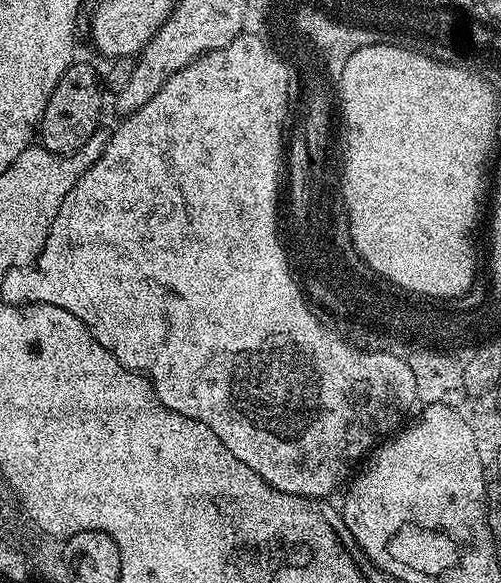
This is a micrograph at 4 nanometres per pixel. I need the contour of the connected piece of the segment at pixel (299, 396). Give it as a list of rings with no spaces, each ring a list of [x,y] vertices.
[[[247,36],[234,37],[225,47],[214,49],[211,53],[206,53],[193,63],[189,63],[181,71],[177,71],[177,75],[170,77],[165,83],[165,87],[161,87],[161,91],[157,91],[157,95],[153,95],[153,99],[149,99],[149,103],[145,103],[145,107],[141,107],[141,111],[126,114],[120,120],[123,122],[111,129],[111,138],[107,140],[105,151],[97,159],[97,163],[93,163],[93,167],[89,167],[89,171],[85,171],[85,175],[81,175],[81,179],[77,179],[73,191],[69,191],[69,195],[65,195],[65,203],[61,203],[61,207],[57,211],[57,219],[53,219],[53,227],[49,227],[48,239],[42,252],[39,253],[38,263],[45,272],[51,273],[51,277],[71,281],[71,289],[95,304],[95,309],[99,309],[100,320],[94,335],[101,343],[101,347],[105,347],[111,352],[132,373],[142,373],[155,388],[157,399],[161,399],[161,403],[165,403],[165,407],[169,407],[169,411],[177,411],[177,415],[189,415],[189,419],[197,419],[197,423],[205,423],[205,427],[209,427],[209,431],[213,431],[213,435],[217,435],[217,439],[221,439],[221,443],[225,443],[225,447],[229,451],[233,451],[233,455],[237,455],[237,459],[241,459],[241,463],[245,463],[245,467],[249,467],[249,471],[257,471],[257,475],[261,475],[261,479],[265,479],[265,483],[277,487],[277,491],[316,499],[315,497],[327,497],[331,492],[336,492],[339,487],[338,477],[343,476],[343,473],[347,471],[347,465],[351,465],[352,460],[363,453],[363,449],[367,449],[367,446],[371,445],[375,437],[378,437],[379,433],[383,431],[385,405],[397,405],[397,389],[415,389],[415,381],[411,381],[411,373],[407,373],[407,365],[399,365],[399,361],[395,361],[395,357],[359,357],[359,353],[351,353],[351,349],[347,349],[347,345],[339,345],[339,341],[335,341],[335,337],[327,337],[327,333],[323,333],[323,329],[319,329],[315,318],[311,317],[307,309],[304,308],[299,293],[296,293],[295,274],[290,265],[283,263],[288,254],[285,252],[285,245],[281,237],[279,241],[279,229],[275,226],[275,208],[279,205],[279,171],[281,175],[281,170],[285,165],[283,120],[287,117],[287,92],[291,89],[291,83],[293,87],[293,77],[289,72],[289,66],[267,41],[265,43],[259,37]]]

